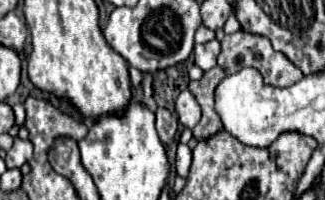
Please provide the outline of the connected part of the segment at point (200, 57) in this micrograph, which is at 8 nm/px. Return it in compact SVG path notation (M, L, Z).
M213 39L203 45L195 45L195 65L199 65L203 71L213 69L219 55L219 41Z

